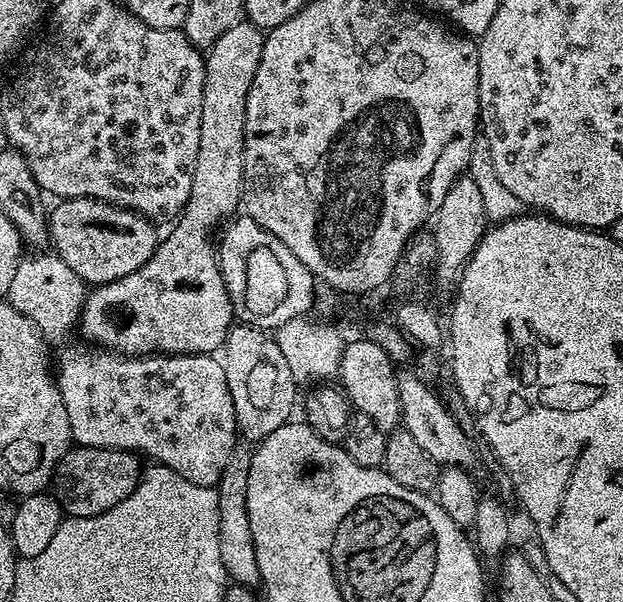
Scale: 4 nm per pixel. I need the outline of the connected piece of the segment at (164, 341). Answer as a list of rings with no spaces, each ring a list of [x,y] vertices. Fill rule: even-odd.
[[[240,21],[217,37],[206,52],[201,141],[189,201],[178,216],[179,224],[164,239],[162,236],[153,257],[149,257],[141,269],[88,290],[77,319],[77,327],[83,330],[82,338],[86,342],[103,349],[114,349],[123,357],[156,353],[210,355],[222,348],[231,332],[235,310],[231,307],[210,235],[214,236],[220,224],[241,207],[245,101],[253,77],[257,77],[263,36],[264,32],[254,23]]]

